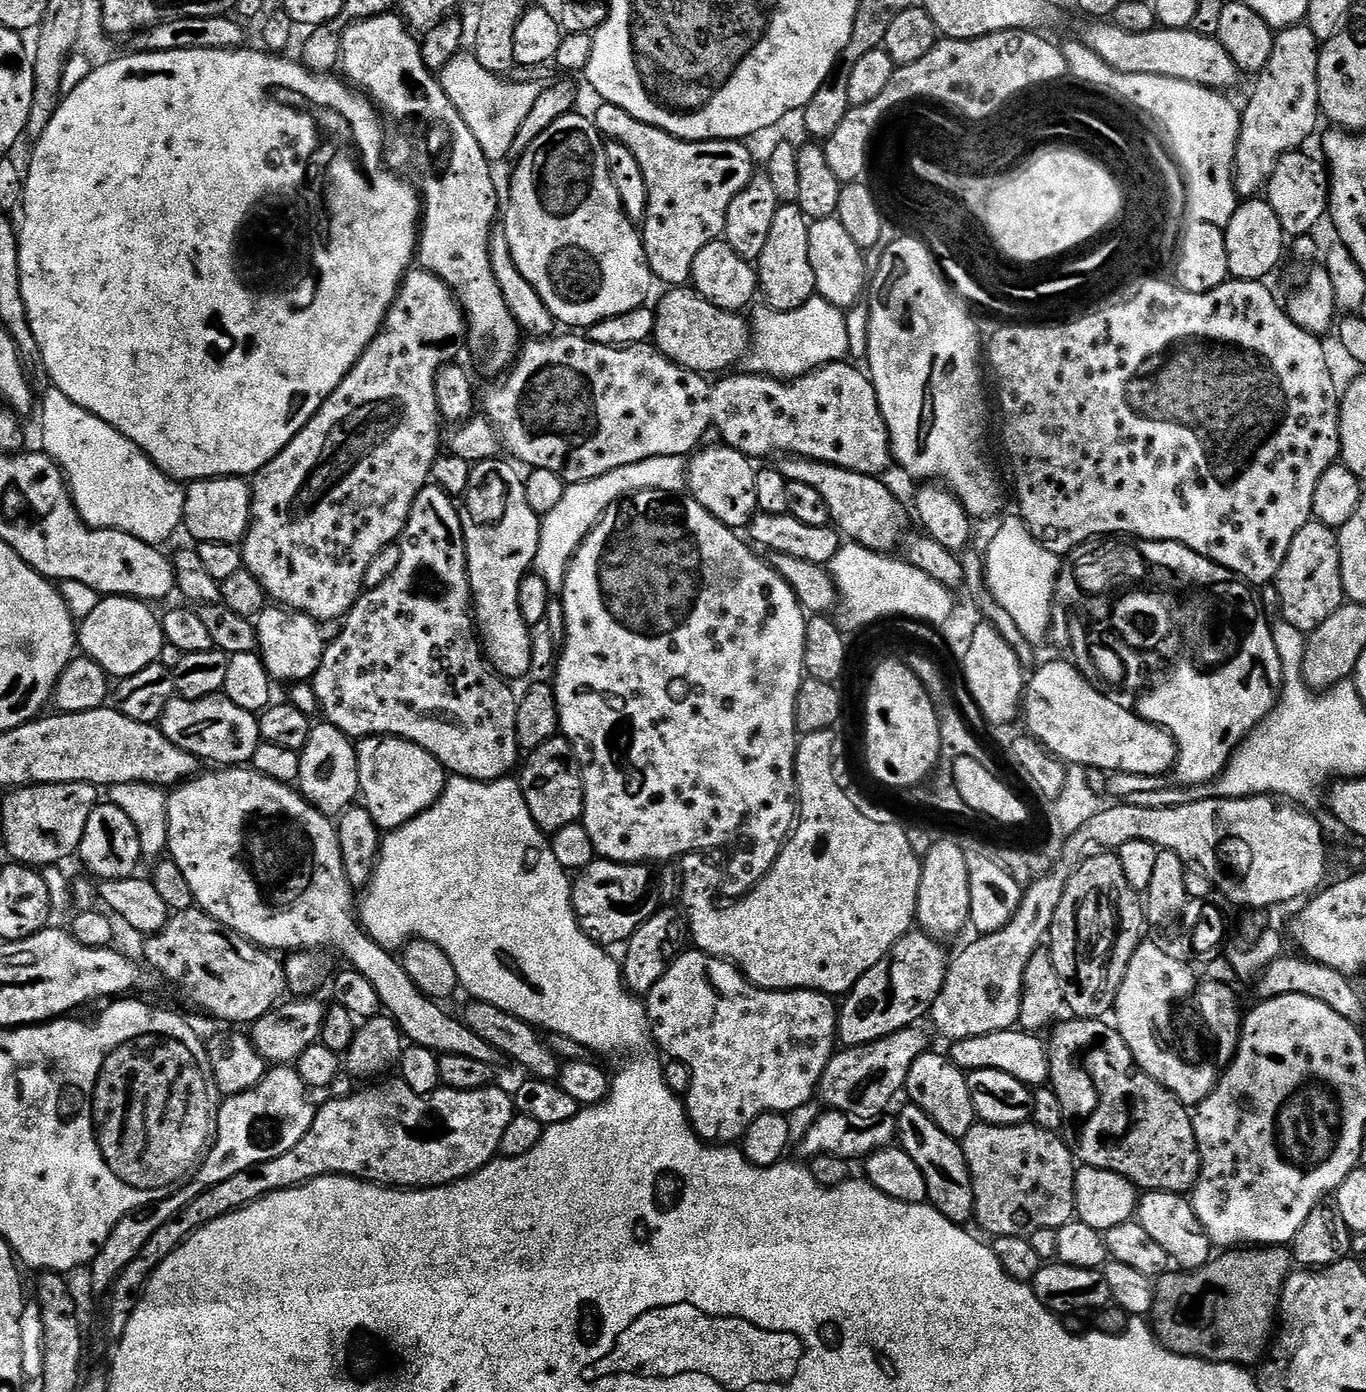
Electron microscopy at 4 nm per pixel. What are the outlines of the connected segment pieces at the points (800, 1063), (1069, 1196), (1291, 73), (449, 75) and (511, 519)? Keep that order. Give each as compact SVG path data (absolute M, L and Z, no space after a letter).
M699 950L688 951L681 951L670 966L670 970L666 970L666 974L662 974L662 978L658 978L658 982L646 993L650 1036L653 1041L656 1039L657 1046L666 1055L681 1060L692 1071L692 1085L688 1088L688 1096L686 1095L686 1107L688 1109L688 1119L691 1120L692 1129L697 1136L713 1146L732 1146L745 1136L747 1128L759 1115L764 1115L767 1112L792 1114L795 1108L810 1103L812 1096L814 1100L822 1074L834 1058L834 1049L838 1044L838 1008L823 992L760 988L757 984L751 984L747 976L735 964L731 964L729 960L720 960L716 956L711 956Z
M977 1122L964 1136L962 1145L974 1186L974 1202L976 1203L974 1220L977 1225L980 1223L989 1232L989 1237L1030 1237L1034 1234L1034 1230L1043 1228L1058 1230L1074 1219L1078 1160L1073 1149L1069 1145L1069 1149L1064 1145L1062 1137L1063 1135L1040 1128L1034 1122L1014 1126Z
M1307 23L1293 24L1290 28L1279 29L1275 33L1270 50L1270 62L1255 77L1256 89L1248 100L1248 105L1243 105L1240 113L1240 137L1236 147L1236 167L1234 179L1236 194L1240 198L1252 198L1256 192L1267 185L1274 174L1274 166L1287 152L1295 152L1305 147L1304 143L1316 132L1316 123L1321 123L1322 113L1320 99L1318 98L1318 58L1320 57L1321 41L1314 38L1308 29Z
M470 52L457 53L446 67L439 71L438 79L491 164L498 164L498 161L509 157L515 132L524 124L543 90L541 83L504 82L506 80L501 75L486 70Z
M497 458L481 460L480 463L471 465L469 489L462 497L462 519L468 555L468 581L472 586L474 601L474 619L482 637L484 654L501 676L516 682L519 676L527 677L531 670L532 634L518 606L518 590L520 583L529 575L536 562L541 517L537 516L534 510L530 510L530 502L526 502L525 477L519 476L516 473L517 465L512 464L507 464L504 458Z

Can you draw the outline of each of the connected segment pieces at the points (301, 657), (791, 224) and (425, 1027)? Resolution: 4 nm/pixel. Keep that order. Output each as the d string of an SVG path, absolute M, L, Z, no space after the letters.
M268 606L254 620L260 638L259 653L273 681L308 682L316 675L324 657L326 639L321 621L283 606Z
M780 204L774 214L774 226L770 226L770 238L758 261L758 288L763 303L773 312L798 310L810 297L817 295L814 266L810 264L809 219L800 205Z
M224 766L221 767L219 770L212 770L216 772L208 772L208 770L201 771L200 775L192 777L190 780L183 781L168 792L168 850L167 855L173 860L176 865L178 866L178 870L182 870L182 874L186 874L186 882L190 882L190 890L194 890L194 898L196 899L195 907L199 908L200 911L205 912L206 914L210 914L215 918L218 922L222 922L226 926L230 926L230 930L234 930L238 934L242 934L247 940L252 941L253 944L265 949L271 950L273 953L281 954L280 952L284 952L283 954L304 954L307 953L309 950L316 950L312 948L333 948L336 952L341 952L342 955L345 956L346 959L349 960L347 962L353 969L356 969L361 974L366 976L367 981L374 986L374 989L378 992L378 998L381 999L383 1007L386 1009L387 1015L391 1016L393 1019L396 1020L396 1024L400 1027L400 1031L403 1032L403 1035L407 1037L412 1044L417 1044L418 1046L422 1046L423 1048L429 1048L431 1052L435 1052L437 1054L443 1053L452 1053L452 1054L463 1054L466 1058L478 1058L478 1062L486 1062L490 1065L495 1065L497 1061L501 1059L501 1055L499 1050L497 1050L494 1046L490 1046L490 1042L486 1042L486 1038L482 1038L482 1034L478 1034L474 1031L474 1029L469 1028L467 1023L463 1019L455 1020L454 1017L451 1016L448 1012L443 1012L441 1005L437 1003L435 1000L429 1000L428 995L426 995L422 990L418 990L418 986L414 986L414 982L410 978L410 974L406 974L406 970L404 969L403 963L399 959L396 960L391 951L387 948L383 948L376 940L372 939L371 936L368 935L367 932L364 930L363 924L360 923L358 919L358 896L357 893L354 891L351 882L348 880L348 875L346 874L346 866L342 860L342 846L340 845L340 829L334 823L333 817L328 815L324 812L320 812L319 809L315 807L303 795L303 793L297 790L293 785L290 784L283 784L282 782L278 782L274 778L266 778L266 774L262 774L261 772L257 772L255 768L251 766Z

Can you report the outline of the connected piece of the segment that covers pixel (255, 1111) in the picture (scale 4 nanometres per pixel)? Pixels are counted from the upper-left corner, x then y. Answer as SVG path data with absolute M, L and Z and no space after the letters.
M272 1066L265 1072L262 1082L254 1086L254 1090L227 1097L216 1113L214 1139L199 1171L175 1194L160 1200L155 1206L132 1212L122 1222L118 1222L106 1246L90 1266L93 1288L98 1292L104 1292L103 1294L109 1293L122 1270L142 1252L142 1247L150 1242L151 1235L170 1218L176 1217L190 1202L194 1202L199 1194L205 1193L235 1174L250 1170L250 1166L258 1166L258 1162L270 1162L270 1158L278 1158L278 1154L294 1150L294 1146L298 1146L298 1142L306 1138L306 1130L310 1130L316 1117L317 1105L312 1104L308 1095L310 1089L296 1073L295 1067Z

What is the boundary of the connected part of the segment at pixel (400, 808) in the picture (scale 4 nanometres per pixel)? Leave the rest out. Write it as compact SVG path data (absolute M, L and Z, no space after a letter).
M366 736L356 744L363 807L381 830L400 828L422 814L444 793L446 769L422 746L397 736Z

